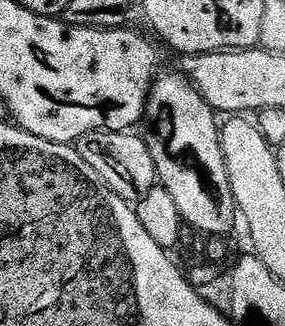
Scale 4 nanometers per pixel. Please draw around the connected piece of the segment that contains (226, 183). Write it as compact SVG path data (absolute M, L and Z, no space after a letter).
M158 73L149 89L149 99L145 102L144 121L149 122L149 131L144 131L145 143L149 146L151 160L155 160L155 172L158 183L175 200L175 208L179 208L179 216L186 227L189 226L201 236L232 235L233 225L238 225L239 211L237 202L231 192L231 180L227 176L225 153L221 147L221 126L217 122L218 115L207 104L207 100L194 88L184 73Z

